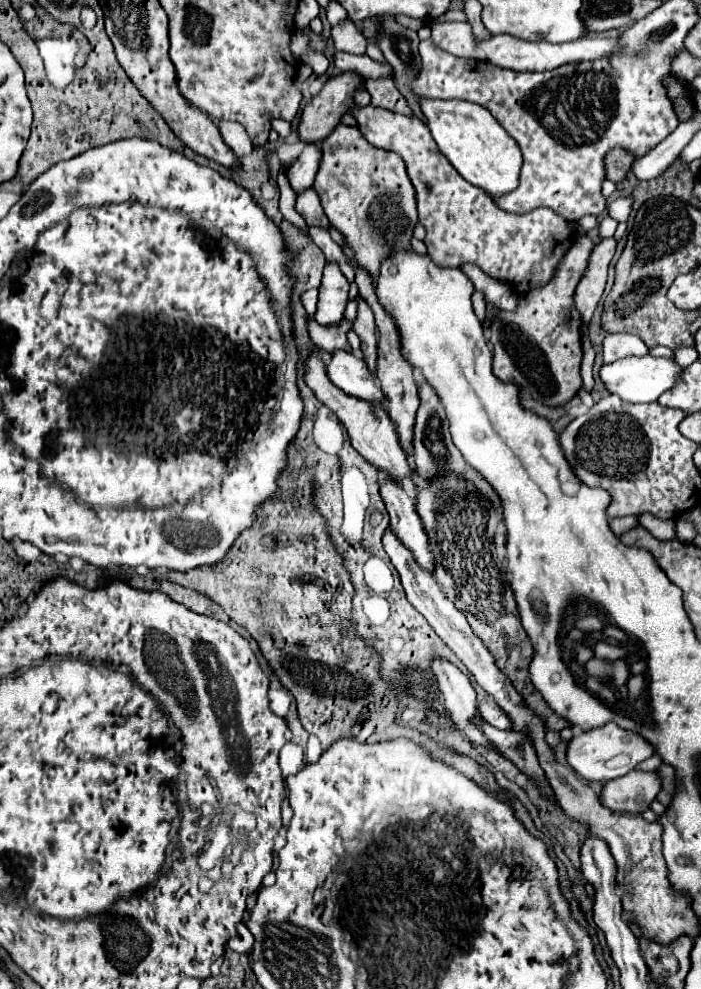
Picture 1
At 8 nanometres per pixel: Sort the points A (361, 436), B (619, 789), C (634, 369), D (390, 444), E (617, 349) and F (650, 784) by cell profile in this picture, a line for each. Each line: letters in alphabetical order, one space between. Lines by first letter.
A D
B F
C
E

